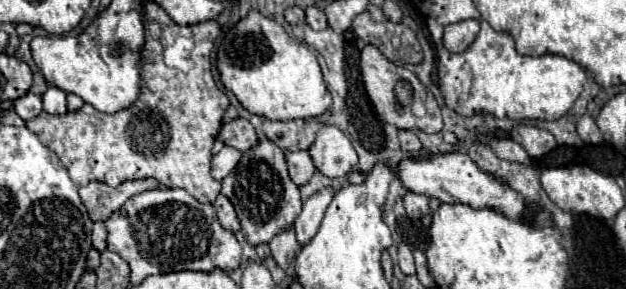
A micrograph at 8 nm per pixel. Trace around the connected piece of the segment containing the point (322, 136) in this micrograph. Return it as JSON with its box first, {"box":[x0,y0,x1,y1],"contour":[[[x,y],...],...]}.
{"box":[308,127,358,177],"contour":[[[322,127],[314,145],[308,149],[314,165],[326,177],[346,177],[358,165],[358,155],[350,139],[338,127]]]}

